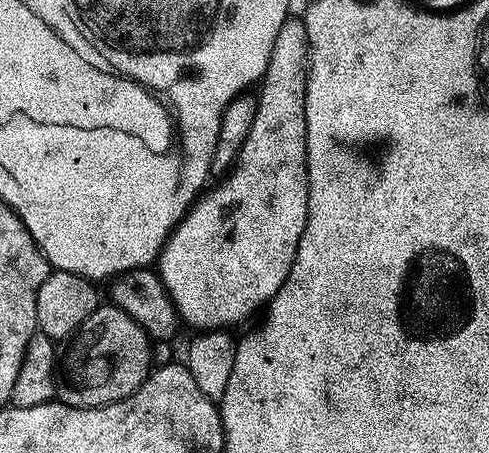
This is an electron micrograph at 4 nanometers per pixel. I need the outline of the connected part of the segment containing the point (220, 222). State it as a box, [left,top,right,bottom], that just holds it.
[157,17,308,329]

